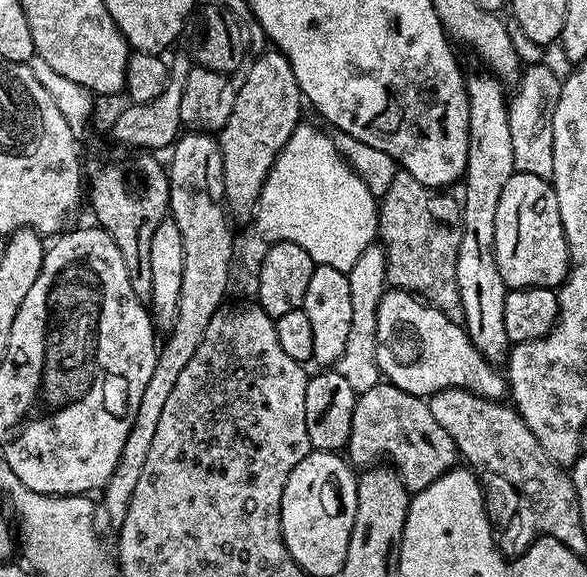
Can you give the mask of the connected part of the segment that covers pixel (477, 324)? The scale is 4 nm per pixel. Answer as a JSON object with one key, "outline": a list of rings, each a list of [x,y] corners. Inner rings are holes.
{"outline":[[[478,71],[466,78],[467,102],[469,103],[469,151],[467,152],[467,171],[462,178],[463,193],[461,204],[461,247],[457,251],[457,287],[461,295],[463,308],[463,328],[466,329],[473,347],[486,361],[492,363],[506,362],[509,356],[509,342],[505,335],[505,299],[508,295],[507,284],[501,279],[501,271],[497,271],[495,258],[495,236],[497,235],[497,202],[501,200],[501,191],[505,191],[505,183],[515,174],[513,165],[513,140],[509,131],[509,115],[507,114],[508,98],[504,95],[504,86],[497,78],[486,71]]]}

